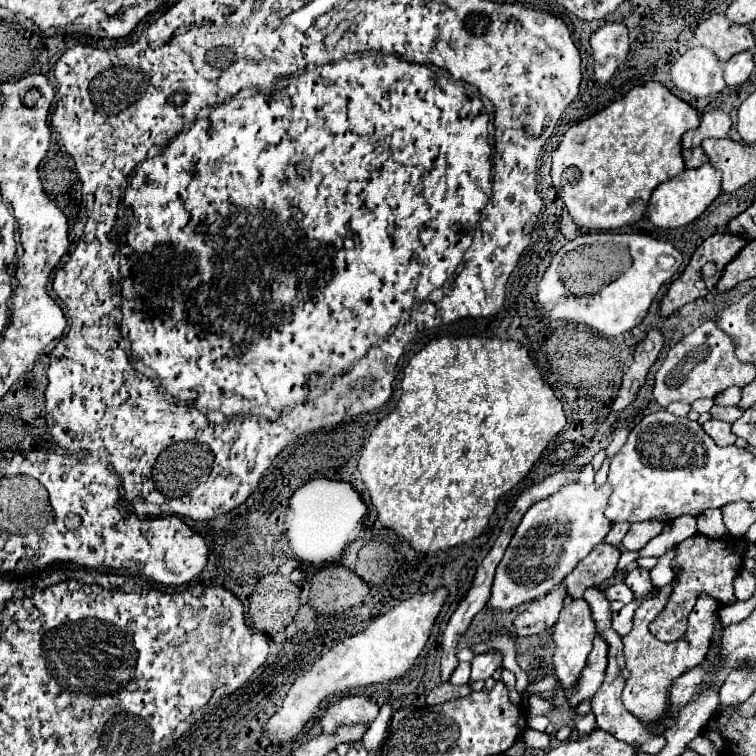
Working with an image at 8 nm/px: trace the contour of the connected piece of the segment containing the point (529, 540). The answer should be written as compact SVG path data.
M581 481L565 483L557 493L541 499L529 507L523 515L517 533L513 535L495 573L491 597L487 605L491 609L509 611L521 603L547 595L559 585L575 565L585 559L591 549L605 539L611 529L611 521L603 515L611 485L583 485Z

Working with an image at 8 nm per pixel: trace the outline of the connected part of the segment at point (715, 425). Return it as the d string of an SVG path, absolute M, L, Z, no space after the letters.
M711 419L703 425L705 433L719 445L719 447L727 447L727 445L733 445L737 435L731 433L731 423L725 423L725 421L717 421L717 419Z

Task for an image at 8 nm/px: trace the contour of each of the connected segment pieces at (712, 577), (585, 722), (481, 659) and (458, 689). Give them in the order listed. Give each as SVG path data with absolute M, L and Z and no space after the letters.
M701 533L685 539L683 543L679 543L677 547L677 557L673 559L673 565L681 569L679 575L679 583L673 589L673 595L669 599L669 603L665 605L665 609L653 619L653 623L649 625L651 635L661 639L661 641L675 641L681 639L685 635L685 625L687 625L687 615L691 613L697 595L701 591L709 593L713 599L721 601L721 605L729 605L735 603L735 595L733 595L733 579L737 577L741 565L743 565L743 557L741 551L735 551L735 539L709 539Z
M589 712L583 717L576 715L575 720L575 729L578 730L581 735L589 734L596 728L596 719L593 712Z
M491 651L491 653L483 653L483 655L477 655L471 665L471 681L485 681L489 679L497 669L501 669L503 661L503 653L501 651Z
M445 683L445 685L439 685L435 687L429 697L427 697L427 705L437 705L437 703L445 703L445 701L451 701L451 699L457 699L457 697L465 697L471 693L471 685L451 685L451 683Z

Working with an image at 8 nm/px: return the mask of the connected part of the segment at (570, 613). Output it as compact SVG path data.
M571 599L563 607L559 621L553 627L553 643L555 643L553 665L555 665L557 681L565 691L573 689L573 685L577 683L577 679L587 663L591 647L593 647L593 633L595 633L595 621L593 621L587 601L585 599Z

